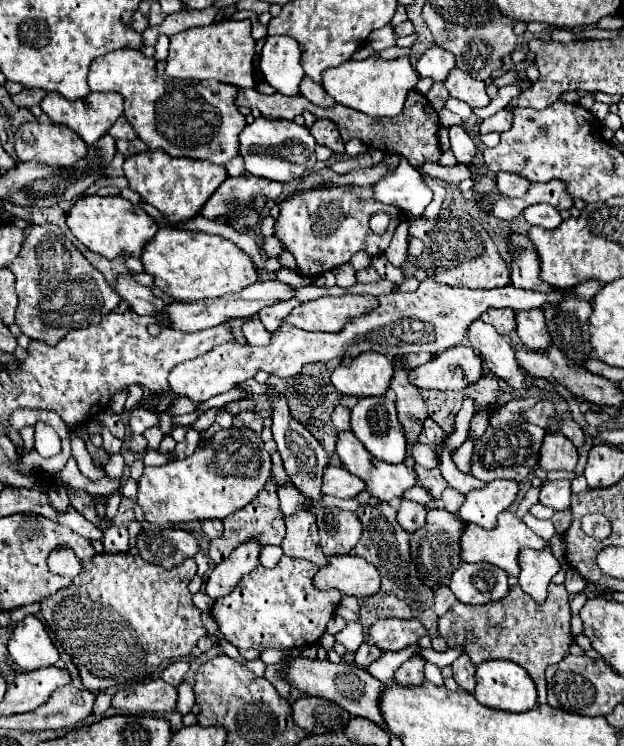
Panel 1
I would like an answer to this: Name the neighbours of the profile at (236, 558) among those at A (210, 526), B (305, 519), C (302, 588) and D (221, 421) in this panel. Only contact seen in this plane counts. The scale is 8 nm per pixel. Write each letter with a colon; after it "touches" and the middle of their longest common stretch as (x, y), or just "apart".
A: apart
B: apart
C: touches (238, 582)
D: apart

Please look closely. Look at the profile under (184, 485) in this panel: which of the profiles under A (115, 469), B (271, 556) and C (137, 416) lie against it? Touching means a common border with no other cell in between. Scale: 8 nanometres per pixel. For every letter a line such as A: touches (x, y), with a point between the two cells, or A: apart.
A: apart
B: apart
C: apart

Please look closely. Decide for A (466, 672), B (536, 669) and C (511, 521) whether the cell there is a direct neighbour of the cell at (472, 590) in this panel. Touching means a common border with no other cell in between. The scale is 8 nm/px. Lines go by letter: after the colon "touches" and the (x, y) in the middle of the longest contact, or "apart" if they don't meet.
A: apart
B: touches (485, 603)
C: touches (490, 563)

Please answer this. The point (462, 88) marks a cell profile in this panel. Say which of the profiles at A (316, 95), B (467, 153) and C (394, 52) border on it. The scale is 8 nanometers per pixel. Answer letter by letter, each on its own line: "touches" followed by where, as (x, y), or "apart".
A: apart
B: apart
C: apart

